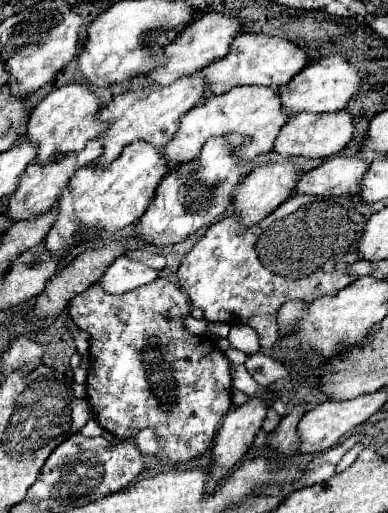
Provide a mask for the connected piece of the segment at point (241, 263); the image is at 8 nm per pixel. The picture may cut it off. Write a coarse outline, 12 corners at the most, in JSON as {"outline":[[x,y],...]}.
{"outline":[[292,195],[256,225],[210,225],[178,281],[260,347],[286,301],[356,281],[366,217]]}

